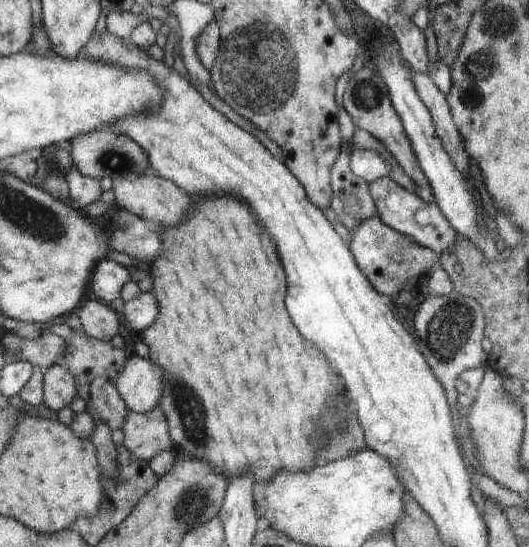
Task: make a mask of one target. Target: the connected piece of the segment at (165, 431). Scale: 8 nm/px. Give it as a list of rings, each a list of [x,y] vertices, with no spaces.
[[[159,405],[145,414],[129,410],[126,419],[123,419],[123,424],[120,426],[120,431],[123,432],[123,446],[139,460],[149,462],[154,458],[155,454],[162,450],[176,450],[173,438],[170,436],[166,413],[163,412]]]

